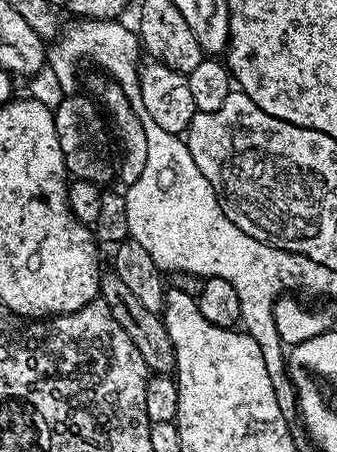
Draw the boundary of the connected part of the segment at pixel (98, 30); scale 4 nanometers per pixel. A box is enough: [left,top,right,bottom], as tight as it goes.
[46,18,142,101]

